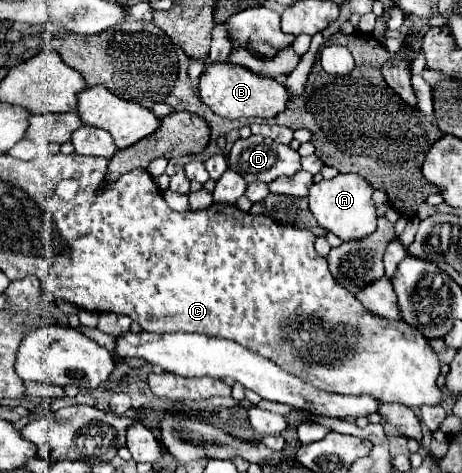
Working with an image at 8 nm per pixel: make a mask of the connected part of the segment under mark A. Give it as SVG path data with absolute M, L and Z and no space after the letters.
M338 173L334 179L312 183L308 199L310 199L310 211L316 217L318 225L326 231L332 231L342 241L350 239L362 239L376 231L376 207L372 201L374 189L366 179L362 179L356 173Z

